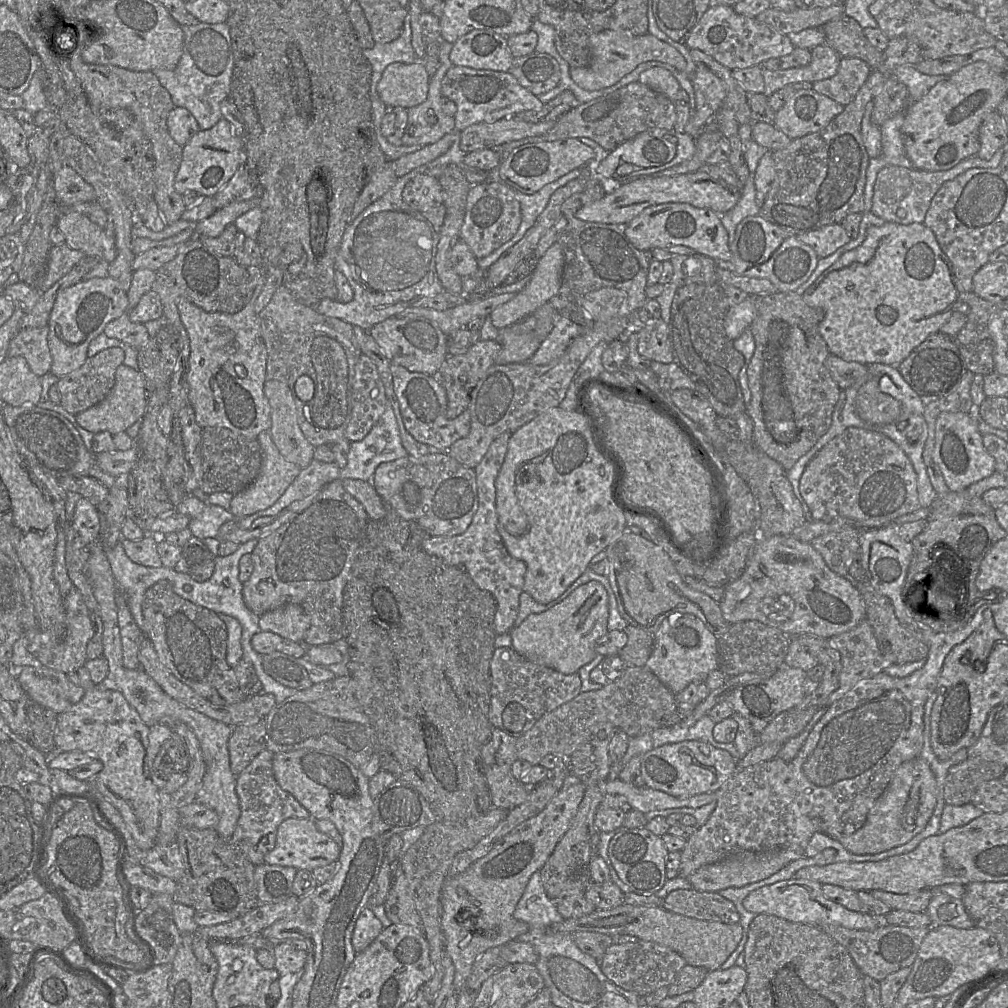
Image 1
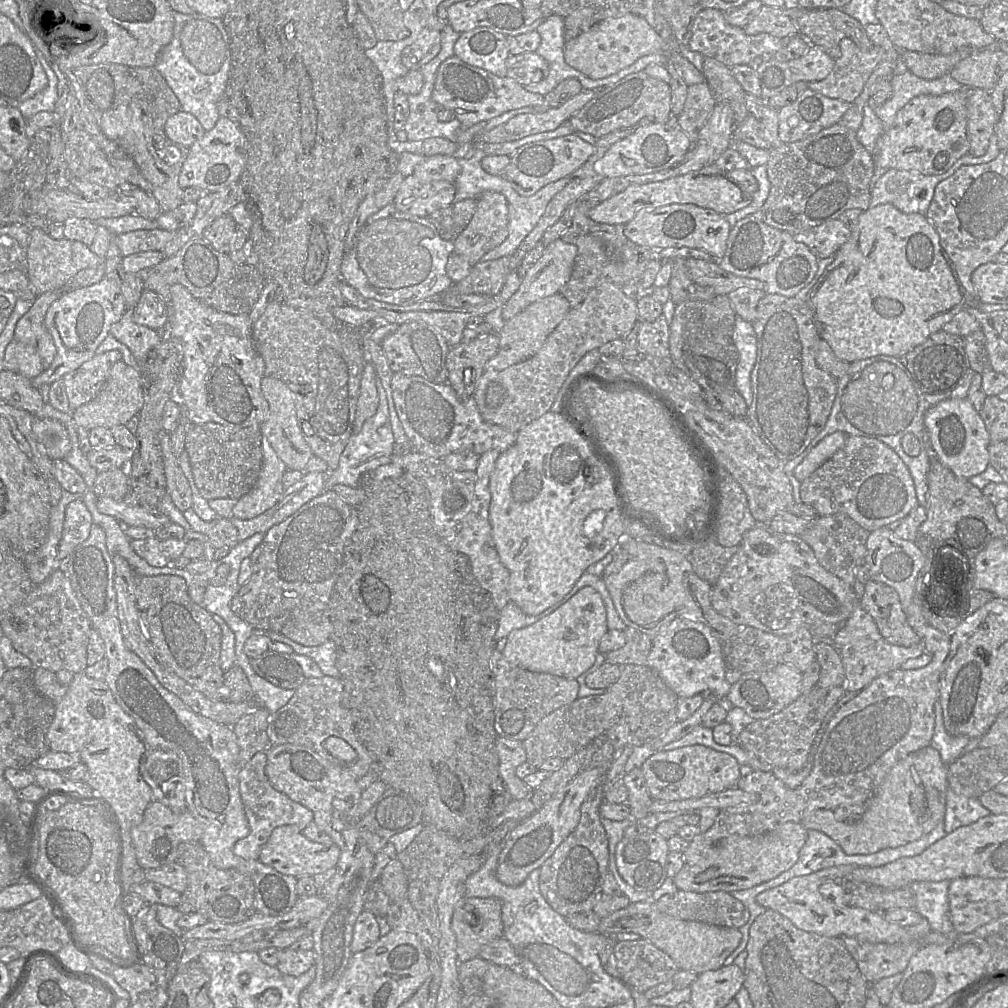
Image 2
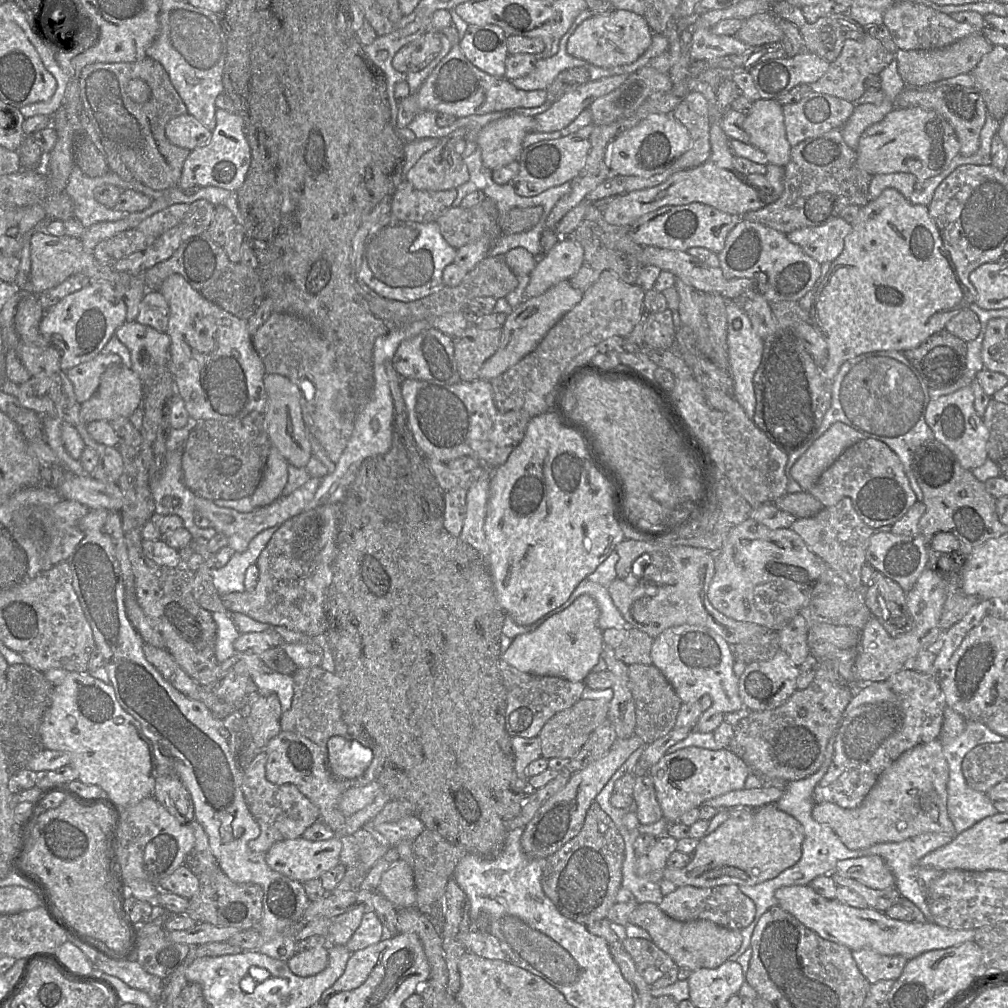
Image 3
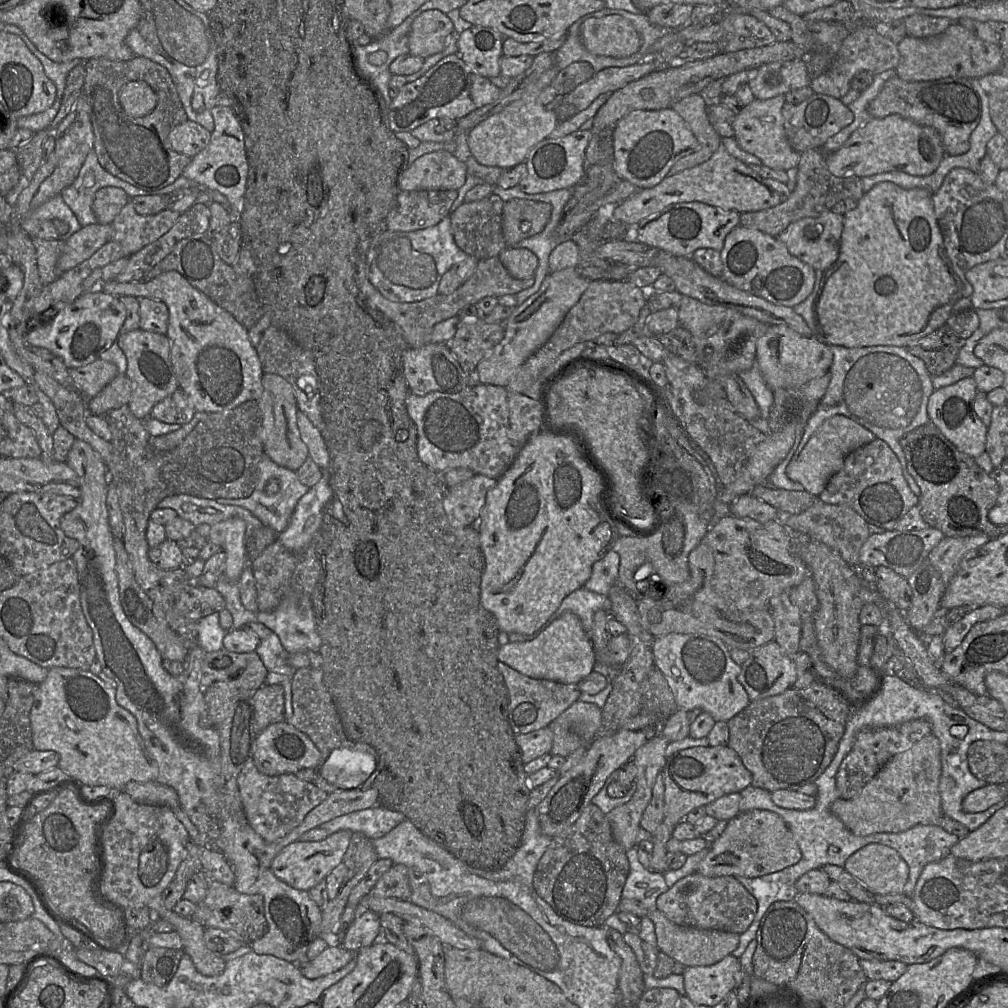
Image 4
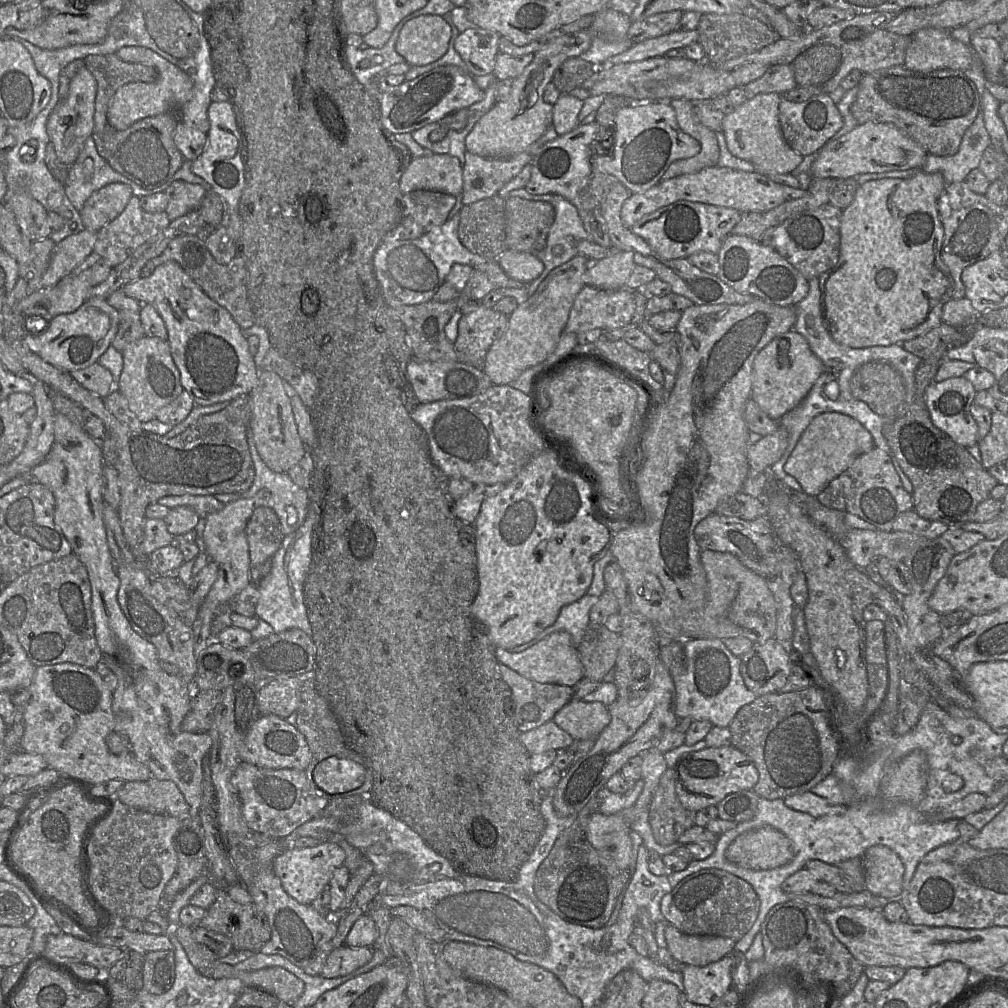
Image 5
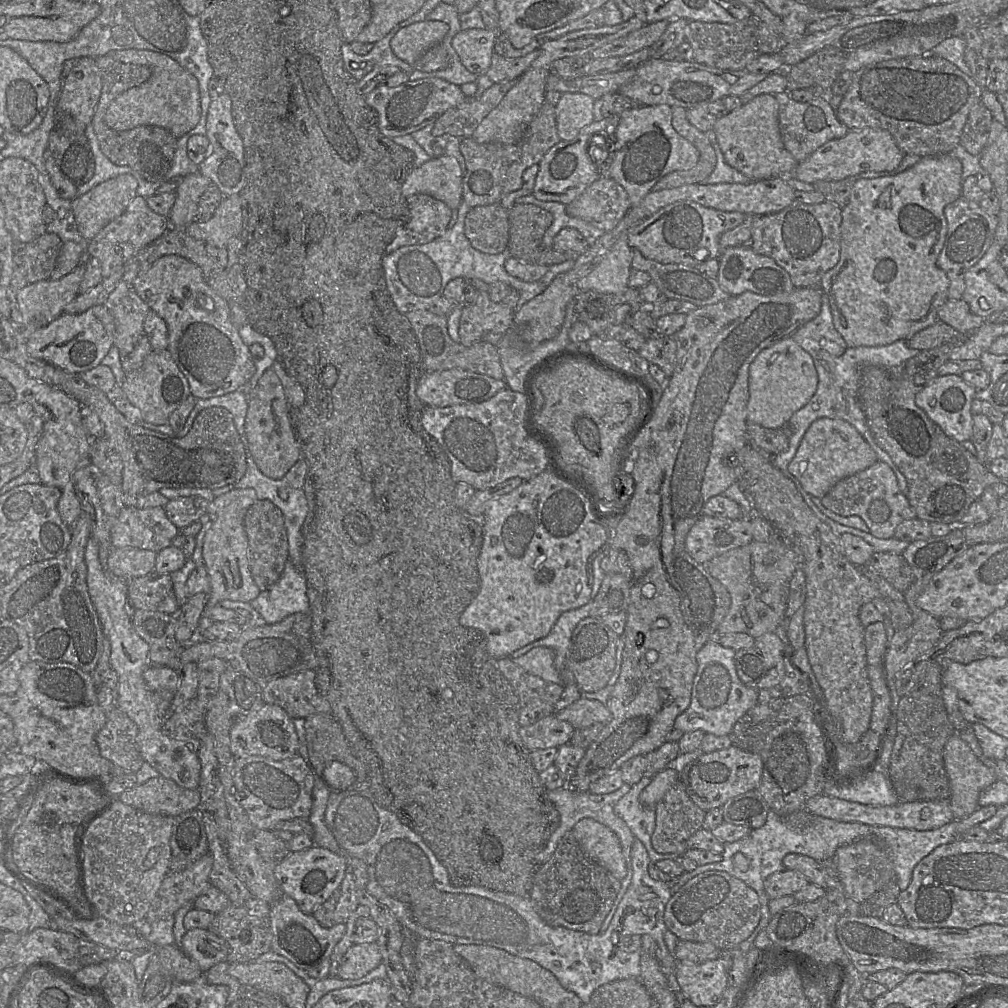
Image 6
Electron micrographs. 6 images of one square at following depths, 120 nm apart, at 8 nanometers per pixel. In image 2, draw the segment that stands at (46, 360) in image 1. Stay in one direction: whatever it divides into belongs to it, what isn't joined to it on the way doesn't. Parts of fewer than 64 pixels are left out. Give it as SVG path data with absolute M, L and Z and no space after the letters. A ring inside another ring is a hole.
M14 339L5 349L3 367L29 379L38 376L44 371L44 365L36 349Z

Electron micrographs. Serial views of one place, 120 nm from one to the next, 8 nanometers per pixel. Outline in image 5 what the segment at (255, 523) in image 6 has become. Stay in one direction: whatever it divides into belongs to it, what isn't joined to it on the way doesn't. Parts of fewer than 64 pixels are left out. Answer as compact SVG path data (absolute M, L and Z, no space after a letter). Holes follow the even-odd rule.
M266 506L255 507L246 525L250 555L250 581L259 584L261 566L271 559L285 537L275 511Z

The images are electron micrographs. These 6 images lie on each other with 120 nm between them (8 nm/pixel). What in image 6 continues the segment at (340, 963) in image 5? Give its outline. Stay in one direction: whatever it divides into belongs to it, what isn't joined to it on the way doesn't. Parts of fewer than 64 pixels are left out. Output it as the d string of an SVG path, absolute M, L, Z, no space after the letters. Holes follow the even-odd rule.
M376 942L354 944L343 956L336 978L358 979L381 963L382 957Z

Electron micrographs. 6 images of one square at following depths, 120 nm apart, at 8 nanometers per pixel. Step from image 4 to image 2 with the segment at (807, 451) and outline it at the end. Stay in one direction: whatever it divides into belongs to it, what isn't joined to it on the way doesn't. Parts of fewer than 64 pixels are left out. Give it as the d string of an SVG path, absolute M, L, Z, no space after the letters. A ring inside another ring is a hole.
M836 431L824 437L795 468L795 477L802 482L829 460L845 443L848 434Z

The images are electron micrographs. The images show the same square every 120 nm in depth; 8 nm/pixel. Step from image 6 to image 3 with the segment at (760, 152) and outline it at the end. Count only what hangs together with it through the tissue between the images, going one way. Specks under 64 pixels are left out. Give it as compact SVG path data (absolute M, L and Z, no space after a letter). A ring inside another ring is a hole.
M775 99L753 102L743 122L750 144L762 151L770 164L785 167L791 146L786 138L783 107Z

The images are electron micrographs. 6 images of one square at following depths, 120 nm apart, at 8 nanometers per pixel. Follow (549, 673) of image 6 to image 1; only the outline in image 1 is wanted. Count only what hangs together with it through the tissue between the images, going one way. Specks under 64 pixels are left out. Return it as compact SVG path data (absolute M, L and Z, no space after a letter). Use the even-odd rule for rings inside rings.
M598 581L584 583L550 609L530 614L510 631L511 647L526 659L565 675L574 674L591 662L596 642L608 632L609 599Z

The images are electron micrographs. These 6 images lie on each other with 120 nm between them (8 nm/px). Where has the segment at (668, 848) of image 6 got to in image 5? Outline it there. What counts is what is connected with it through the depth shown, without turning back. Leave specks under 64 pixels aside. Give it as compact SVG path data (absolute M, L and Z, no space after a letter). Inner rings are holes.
M667 768L662 775L648 813L654 839L662 846L677 842L681 835L696 825L696 812L687 810L679 801L672 769Z

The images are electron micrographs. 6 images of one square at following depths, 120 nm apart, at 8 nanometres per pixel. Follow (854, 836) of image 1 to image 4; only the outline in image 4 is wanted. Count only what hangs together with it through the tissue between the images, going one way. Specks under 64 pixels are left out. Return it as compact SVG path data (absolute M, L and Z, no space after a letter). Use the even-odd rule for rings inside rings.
M933 734L924 736L909 749L894 755L853 799L837 799L831 812L856 836L875 833L899 833L915 825L937 825L958 838L970 831L944 815L939 784L942 773L939 740Z

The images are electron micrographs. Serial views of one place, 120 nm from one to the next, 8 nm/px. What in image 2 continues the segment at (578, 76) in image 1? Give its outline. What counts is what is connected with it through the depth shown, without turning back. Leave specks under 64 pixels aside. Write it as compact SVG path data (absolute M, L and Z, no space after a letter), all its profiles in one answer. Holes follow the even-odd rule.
M626 14L607 18L564 44L565 62L591 79L602 79L632 65L639 58L661 54L675 66L688 86L706 81L703 72L691 64L678 49L667 45L656 30L640 15Z

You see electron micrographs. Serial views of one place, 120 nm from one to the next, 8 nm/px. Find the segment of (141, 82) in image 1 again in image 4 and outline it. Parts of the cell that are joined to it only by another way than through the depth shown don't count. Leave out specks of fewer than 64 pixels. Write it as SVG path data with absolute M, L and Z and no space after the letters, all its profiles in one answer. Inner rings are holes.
M134 56L127 61L115 61L108 58L92 58L84 63L86 76L82 93L89 104L89 115L94 134L93 148L100 164L112 175L142 189L163 188L178 179L191 158L175 151L169 142L169 133L188 118L180 100L175 83L169 71L161 64L142 56ZM135 80L147 82L157 94L157 104L152 112L142 117L132 117L125 113L120 103L122 87Z

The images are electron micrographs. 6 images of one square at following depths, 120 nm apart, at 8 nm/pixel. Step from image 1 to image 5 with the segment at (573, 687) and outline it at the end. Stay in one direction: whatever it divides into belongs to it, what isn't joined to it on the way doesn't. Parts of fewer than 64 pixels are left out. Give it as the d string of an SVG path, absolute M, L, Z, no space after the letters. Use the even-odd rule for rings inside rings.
M499 662L498 671L511 690L514 724L521 733L551 721L571 699L571 686L527 679Z

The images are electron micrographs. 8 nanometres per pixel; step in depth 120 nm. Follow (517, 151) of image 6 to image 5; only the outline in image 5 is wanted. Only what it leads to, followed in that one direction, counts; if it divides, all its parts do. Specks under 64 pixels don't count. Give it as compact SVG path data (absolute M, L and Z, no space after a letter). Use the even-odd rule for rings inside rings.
M552 125L525 151L504 159L485 158L466 150L463 167L462 206L498 194L509 181L521 172L526 164L531 163L542 145L557 137L558 134Z

